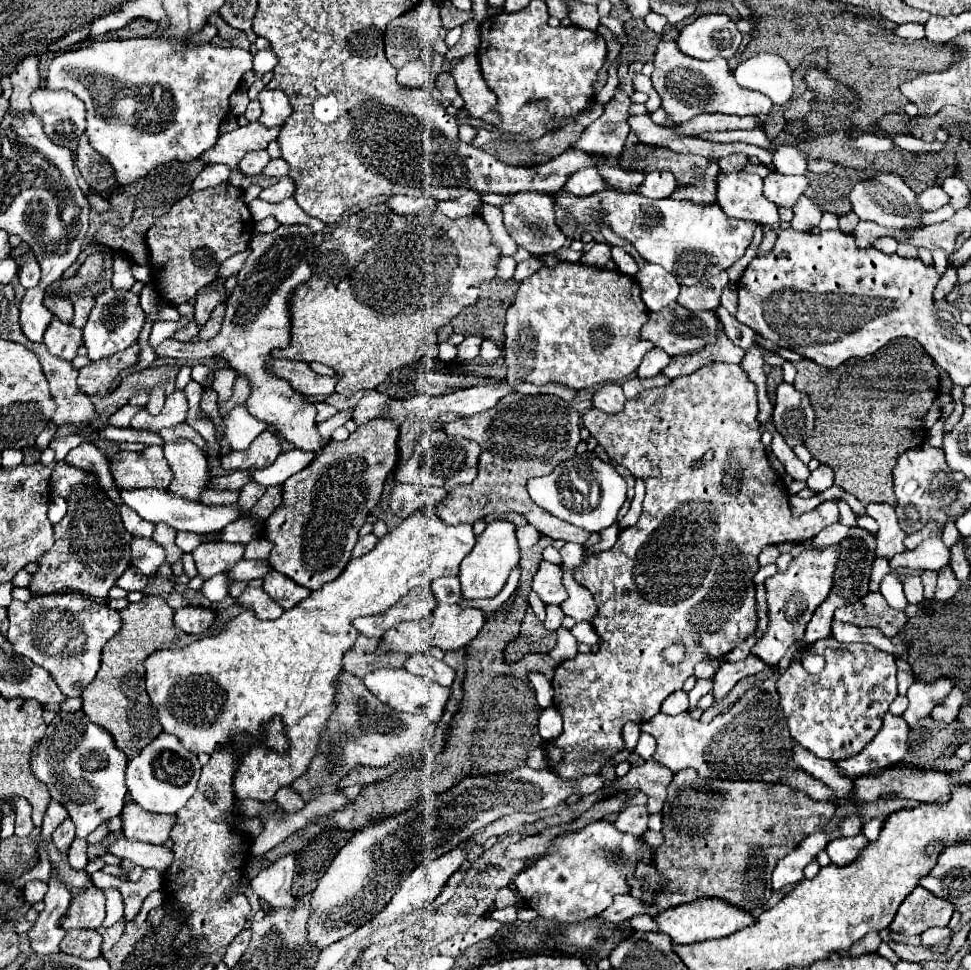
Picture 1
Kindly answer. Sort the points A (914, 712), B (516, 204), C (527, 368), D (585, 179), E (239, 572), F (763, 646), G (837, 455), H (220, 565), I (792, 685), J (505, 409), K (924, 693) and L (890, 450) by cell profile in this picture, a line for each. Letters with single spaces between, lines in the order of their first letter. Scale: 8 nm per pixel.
A K
B
C
D
E
F
G L
H
I
J

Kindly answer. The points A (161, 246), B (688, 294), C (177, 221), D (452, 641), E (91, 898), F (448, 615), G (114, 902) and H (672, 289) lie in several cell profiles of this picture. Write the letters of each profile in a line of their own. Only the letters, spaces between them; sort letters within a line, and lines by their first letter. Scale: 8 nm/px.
A C
B
D F
E
G
H

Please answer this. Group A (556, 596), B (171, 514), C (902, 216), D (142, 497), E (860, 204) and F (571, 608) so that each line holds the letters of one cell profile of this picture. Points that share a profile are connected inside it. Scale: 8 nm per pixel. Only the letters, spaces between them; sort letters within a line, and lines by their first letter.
A
B D
C E
F

